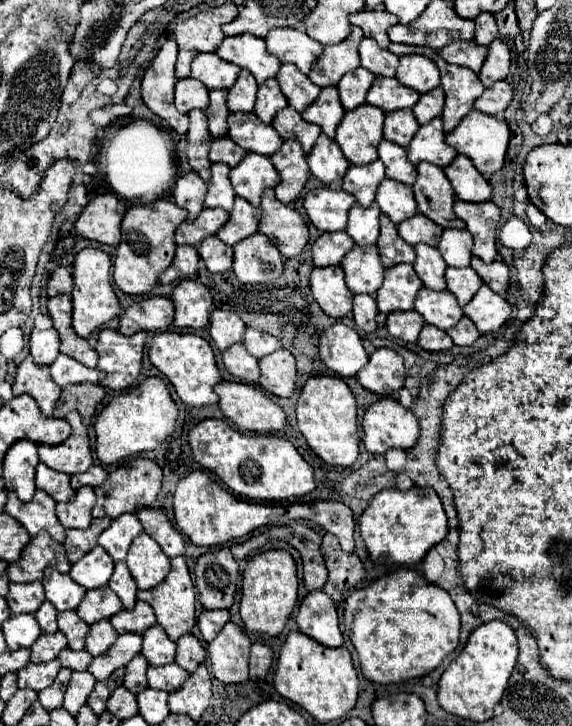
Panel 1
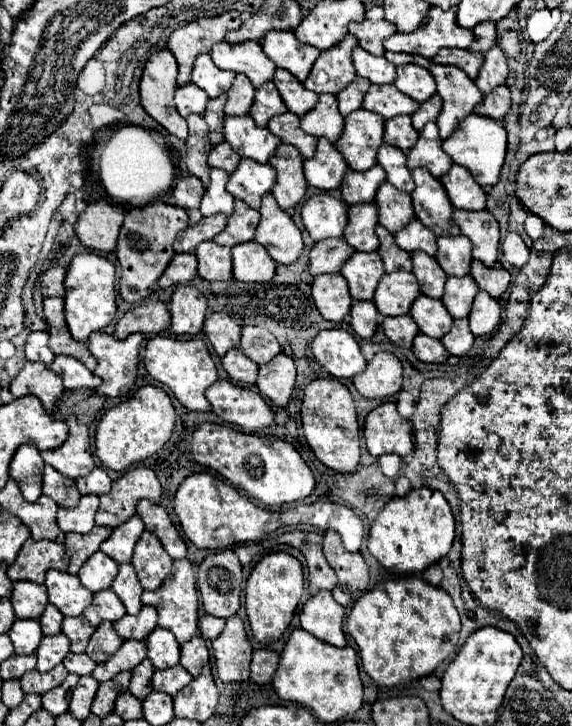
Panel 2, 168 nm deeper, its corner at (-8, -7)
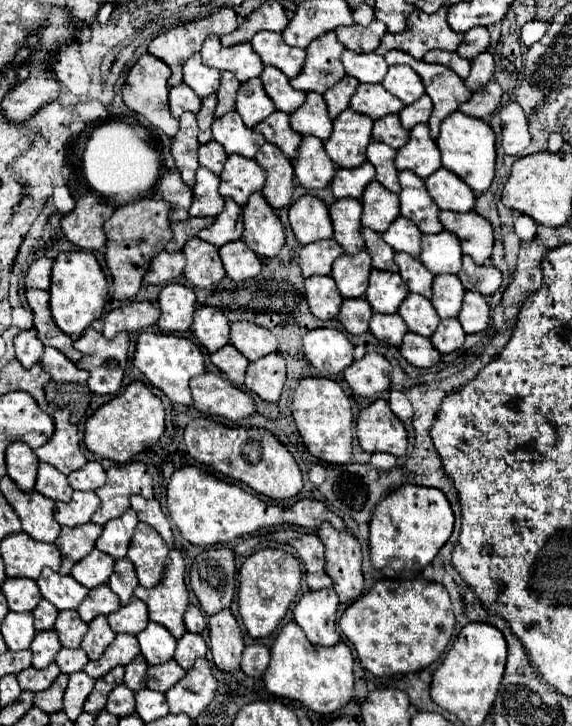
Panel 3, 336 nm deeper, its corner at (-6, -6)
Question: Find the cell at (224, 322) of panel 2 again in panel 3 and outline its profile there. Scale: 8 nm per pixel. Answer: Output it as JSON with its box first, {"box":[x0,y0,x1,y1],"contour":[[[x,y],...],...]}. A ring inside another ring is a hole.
{"box":[191,306,231,352],"contour":[[[203,306],[195,312],[195,320],[191,326],[193,334],[197,336],[197,340],[209,350],[209,352],[217,352],[219,348],[223,348],[229,342],[229,334],[231,334],[231,324],[229,320],[223,316],[221,310]]]}

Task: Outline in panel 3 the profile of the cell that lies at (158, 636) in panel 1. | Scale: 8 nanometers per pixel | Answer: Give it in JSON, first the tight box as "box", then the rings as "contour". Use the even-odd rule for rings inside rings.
{"box":[137,622,175,664],"contour":[[[149,622],[149,626],[137,634],[141,654],[149,664],[163,664],[169,662],[175,654],[175,638],[169,634],[169,630],[157,622]]]}

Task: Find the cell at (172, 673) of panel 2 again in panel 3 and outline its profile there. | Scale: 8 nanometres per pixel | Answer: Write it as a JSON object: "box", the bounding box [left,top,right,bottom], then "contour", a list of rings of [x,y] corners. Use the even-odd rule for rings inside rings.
{"box":[147,660,185,692],"contour":[[[169,660],[161,666],[149,666],[149,670],[147,670],[147,688],[157,690],[157,692],[167,692],[183,676],[185,676],[185,670],[175,660]]]}

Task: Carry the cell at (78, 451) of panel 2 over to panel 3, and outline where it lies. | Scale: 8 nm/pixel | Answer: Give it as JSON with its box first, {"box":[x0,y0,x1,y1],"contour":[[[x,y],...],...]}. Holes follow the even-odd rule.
{"box":[35,410,87,474],"contour":[[[55,410],[53,412],[55,434],[45,446],[35,450],[41,462],[55,466],[63,474],[71,474],[87,464],[87,458],[79,446],[77,426],[69,422],[69,416],[71,416],[69,410]]]}

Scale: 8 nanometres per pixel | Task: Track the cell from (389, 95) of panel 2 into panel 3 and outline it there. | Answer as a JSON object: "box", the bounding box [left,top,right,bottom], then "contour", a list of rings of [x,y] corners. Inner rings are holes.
{"box":[351,84,405,120],"contour":[[[359,84],[357,92],[351,98],[351,108],[359,114],[367,114],[369,118],[377,120],[387,114],[401,112],[405,104],[389,94],[383,84]]]}

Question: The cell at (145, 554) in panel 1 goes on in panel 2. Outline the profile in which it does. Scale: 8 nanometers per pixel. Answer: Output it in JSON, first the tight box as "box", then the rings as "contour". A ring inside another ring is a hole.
{"box":[131,531,173,591],"contour":[[[143,531],[135,545],[131,563],[139,575],[141,587],[147,591],[155,591],[169,575],[173,559],[167,555],[161,541],[151,531]]]}

